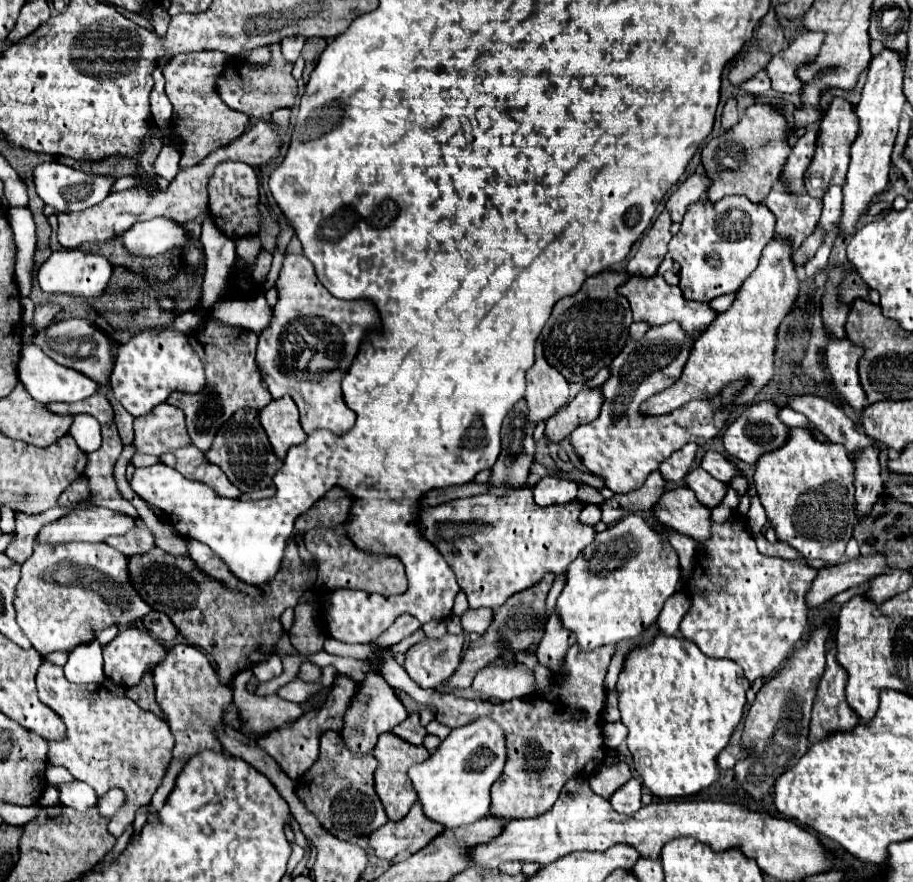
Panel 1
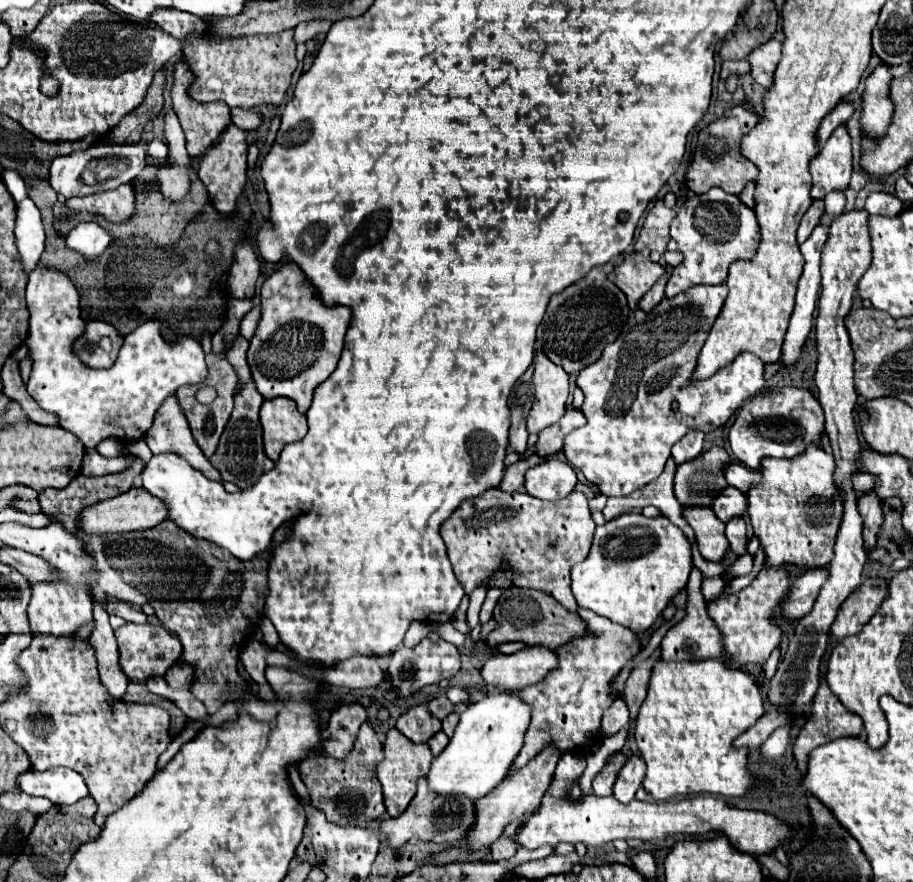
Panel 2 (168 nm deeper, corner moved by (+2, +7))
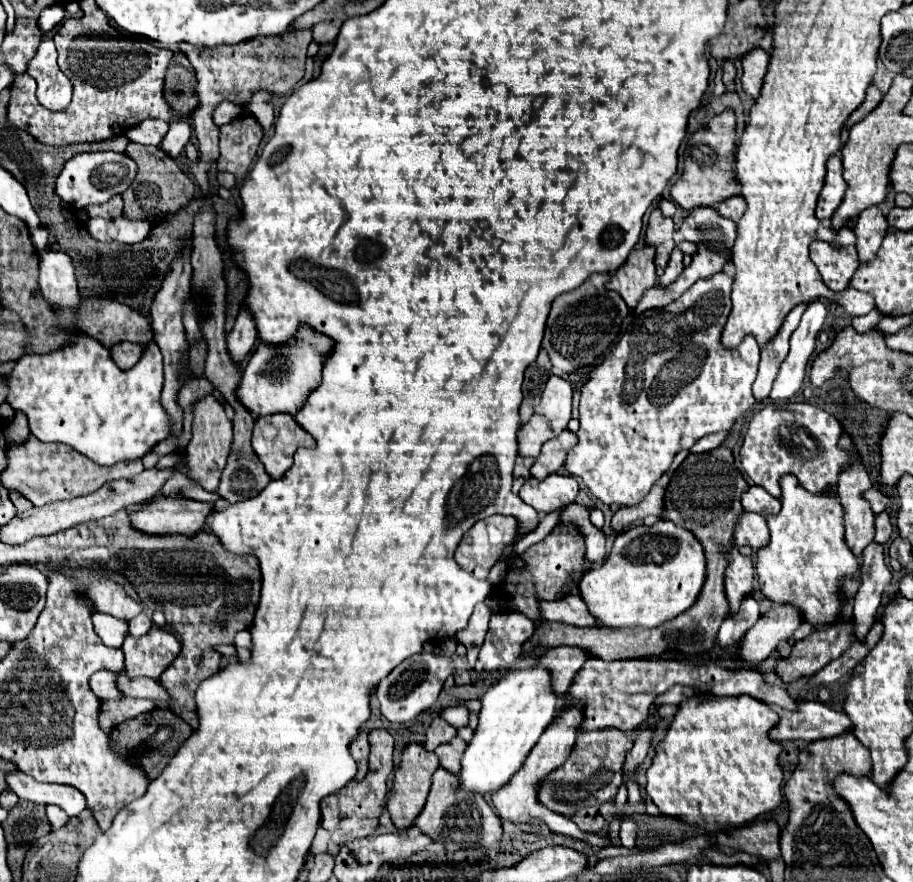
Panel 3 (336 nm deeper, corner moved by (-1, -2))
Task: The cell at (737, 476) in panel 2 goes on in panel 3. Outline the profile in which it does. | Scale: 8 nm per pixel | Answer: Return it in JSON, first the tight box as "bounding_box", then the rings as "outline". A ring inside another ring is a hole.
{"bounding_box":[742,484,780,516],"outline":[[[752,484],[752,486],[748,486],[746,492],[742,492],[742,506],[750,512],[770,516],[770,514],[778,514],[780,500],[774,498],[772,494],[768,494],[762,486]]]}

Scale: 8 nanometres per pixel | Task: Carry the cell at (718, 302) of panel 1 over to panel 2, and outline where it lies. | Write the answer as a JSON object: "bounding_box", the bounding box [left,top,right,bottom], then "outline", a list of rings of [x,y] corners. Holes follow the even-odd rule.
{"bounding_box":[563,283,765,497],"outline":[[[719,283],[719,285],[715,285],[715,287],[699,285],[699,287],[687,289],[687,291],[675,295],[675,297],[671,297],[671,299],[663,299],[651,313],[643,313],[641,309],[635,309],[635,311],[633,311],[633,317],[627,319],[623,331],[619,333],[619,337],[615,339],[615,343],[607,345],[607,351],[603,351],[601,359],[595,361],[595,363],[591,363],[591,367],[585,367],[585,369],[579,373],[579,377],[577,377],[577,387],[585,393],[585,403],[583,403],[583,407],[581,407],[581,411],[583,411],[583,415],[587,417],[587,425],[571,431],[571,433],[565,437],[563,453],[567,453],[567,463],[569,463],[571,467],[581,469],[583,475],[587,477],[587,481],[593,483],[593,485],[597,485],[597,489],[599,489],[603,495],[607,495],[607,497],[625,497],[625,495],[631,495],[635,489],[647,485],[649,481],[657,479],[657,477],[663,473],[663,467],[665,467],[665,461],[667,461],[667,457],[669,457],[669,453],[671,453],[671,447],[673,447],[683,435],[687,435],[687,433],[693,431],[693,429],[699,429],[699,431],[703,431],[703,433],[711,433],[711,431],[723,427],[723,425],[729,421],[729,417],[743,405],[743,401],[751,399],[753,395],[757,395],[757,393],[763,389],[763,385],[765,385],[765,379],[763,379],[763,361],[761,361],[757,355],[751,355],[749,351],[747,351],[747,353],[745,353],[745,351],[739,353],[733,363],[729,363],[727,367],[719,369],[711,379],[703,379],[703,381],[691,379],[691,375],[693,375],[693,371],[695,371],[695,363],[697,363],[699,351],[701,351],[701,347],[703,347],[703,343],[705,343],[711,327],[713,327],[713,321],[717,319],[721,307],[723,307],[725,297],[727,297],[727,285],[725,285],[725,283]]]}

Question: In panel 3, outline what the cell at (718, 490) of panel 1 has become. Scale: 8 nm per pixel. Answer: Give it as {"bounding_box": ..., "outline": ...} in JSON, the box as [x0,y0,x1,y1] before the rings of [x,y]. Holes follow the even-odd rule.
{"bounding_box":[734,510,768,550],"outline":[[[742,510],[742,514],[738,516],[738,522],[734,526],[734,544],[752,546],[756,550],[756,548],[762,548],[762,544],[766,544],[766,540],[768,540],[766,518],[756,512]]]}

